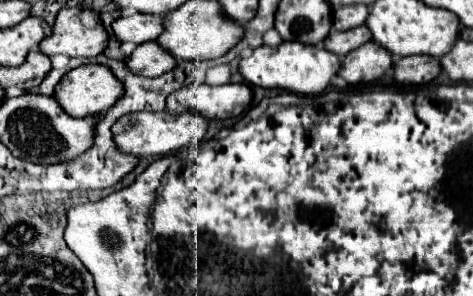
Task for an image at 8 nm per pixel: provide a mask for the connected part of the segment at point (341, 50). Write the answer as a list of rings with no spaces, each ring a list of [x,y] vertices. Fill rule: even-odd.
[[[356,26],[356,28],[350,28],[350,30],[332,30],[328,34],[328,38],[324,40],[324,48],[338,54],[338,56],[346,56],[348,52],[356,50],[358,46],[366,44],[372,40],[372,34],[368,32],[366,26]]]

